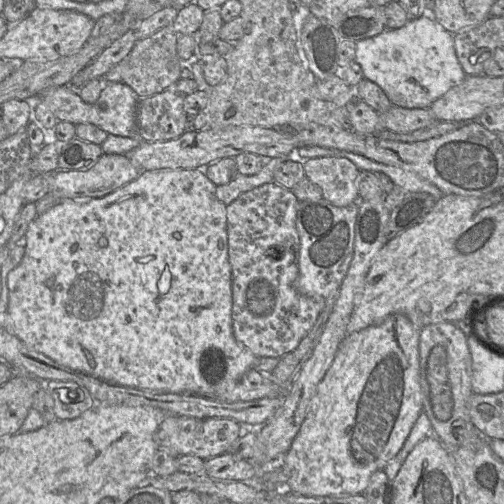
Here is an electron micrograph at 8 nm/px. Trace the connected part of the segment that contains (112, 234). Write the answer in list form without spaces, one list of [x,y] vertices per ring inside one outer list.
[[[178,169],[141,171],[139,176],[121,188],[96,199],[87,199],[72,202],[60,202],[44,214],[38,215],[30,224],[22,243],[25,246],[25,254],[22,261],[8,274],[9,302],[6,311],[5,329],[18,337],[30,349],[36,350],[57,363],[77,372],[90,375],[106,382],[138,389],[160,390],[171,393],[193,394],[207,398],[215,398],[217,393],[223,392],[227,387],[234,384],[248,370],[254,369],[255,361],[259,359],[247,347],[238,342],[232,330],[232,271],[228,257],[227,235],[227,207],[216,197],[216,185],[205,175],[203,169]]]

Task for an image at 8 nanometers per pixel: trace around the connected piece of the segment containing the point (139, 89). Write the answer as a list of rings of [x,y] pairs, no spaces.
[[[169,25],[149,37],[137,40],[129,55],[109,70],[102,80],[124,83],[130,86],[139,98],[172,88],[180,79],[181,70],[185,68],[184,62],[177,54],[178,35],[173,26]]]

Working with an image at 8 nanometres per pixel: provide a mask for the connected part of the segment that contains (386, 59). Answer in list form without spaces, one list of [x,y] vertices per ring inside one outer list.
[[[427,16],[408,21],[399,29],[386,29],[377,36],[358,41],[355,61],[363,70],[363,79],[379,85],[392,106],[407,109],[429,108],[434,101],[467,77],[456,55],[454,34],[446,31],[435,19]]]

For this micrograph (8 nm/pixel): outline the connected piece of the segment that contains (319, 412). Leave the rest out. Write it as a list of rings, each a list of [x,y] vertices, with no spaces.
[[[392,314],[381,322],[346,336],[325,376],[317,386],[310,400],[305,419],[294,438],[290,449],[283,455],[285,482],[281,490],[303,496],[337,496],[341,494],[362,494],[371,475],[383,470],[386,464],[401,450],[419,415],[423,412],[422,393],[419,379],[419,338],[422,328],[416,327],[405,315]]]

